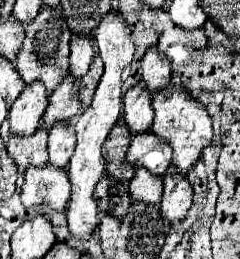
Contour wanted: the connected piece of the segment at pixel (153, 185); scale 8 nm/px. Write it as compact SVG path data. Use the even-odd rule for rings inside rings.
M140 168L140 170L136 170L134 178L130 180L128 192L130 192L130 198L134 202L158 206L160 194L162 194L162 178L156 178L154 174L148 174L148 170Z

